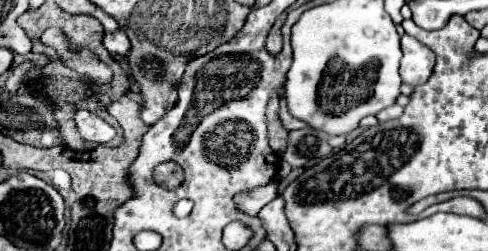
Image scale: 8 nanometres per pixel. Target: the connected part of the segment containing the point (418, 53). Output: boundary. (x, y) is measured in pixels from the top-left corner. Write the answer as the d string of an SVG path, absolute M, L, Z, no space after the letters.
M409 35L401 37L401 51L403 51L403 59L401 59L403 83L413 85L413 87L427 83L427 79L433 73L435 53Z

